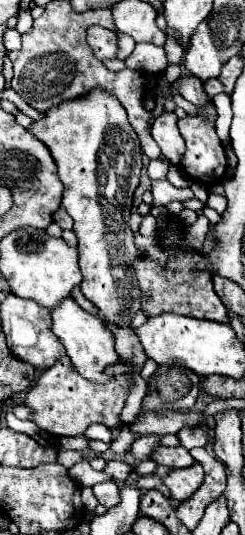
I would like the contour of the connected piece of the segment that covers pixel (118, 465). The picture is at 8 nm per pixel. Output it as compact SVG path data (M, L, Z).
M107 461L105 469L103 469L107 475L111 475L113 479L121 479L125 481L129 477L129 471L133 471L131 465L127 465L125 461Z

